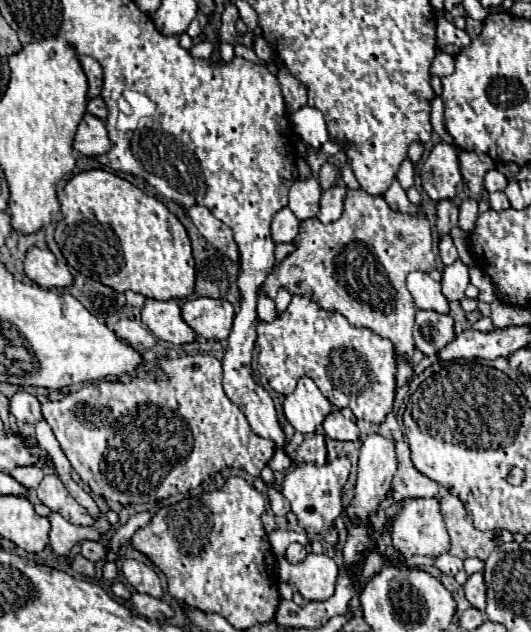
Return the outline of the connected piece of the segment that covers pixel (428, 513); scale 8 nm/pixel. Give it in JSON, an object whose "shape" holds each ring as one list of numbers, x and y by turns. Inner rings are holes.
{"shape":[[405,498,399,502,399,536,393,536,393,546,399,554,403,554,405,558,411,556,429,556,429,558,437,558,445,552,449,552,451,548,451,538,449,532,445,528,443,516,441,516,441,508,439,508,439,500,437,498]]}

